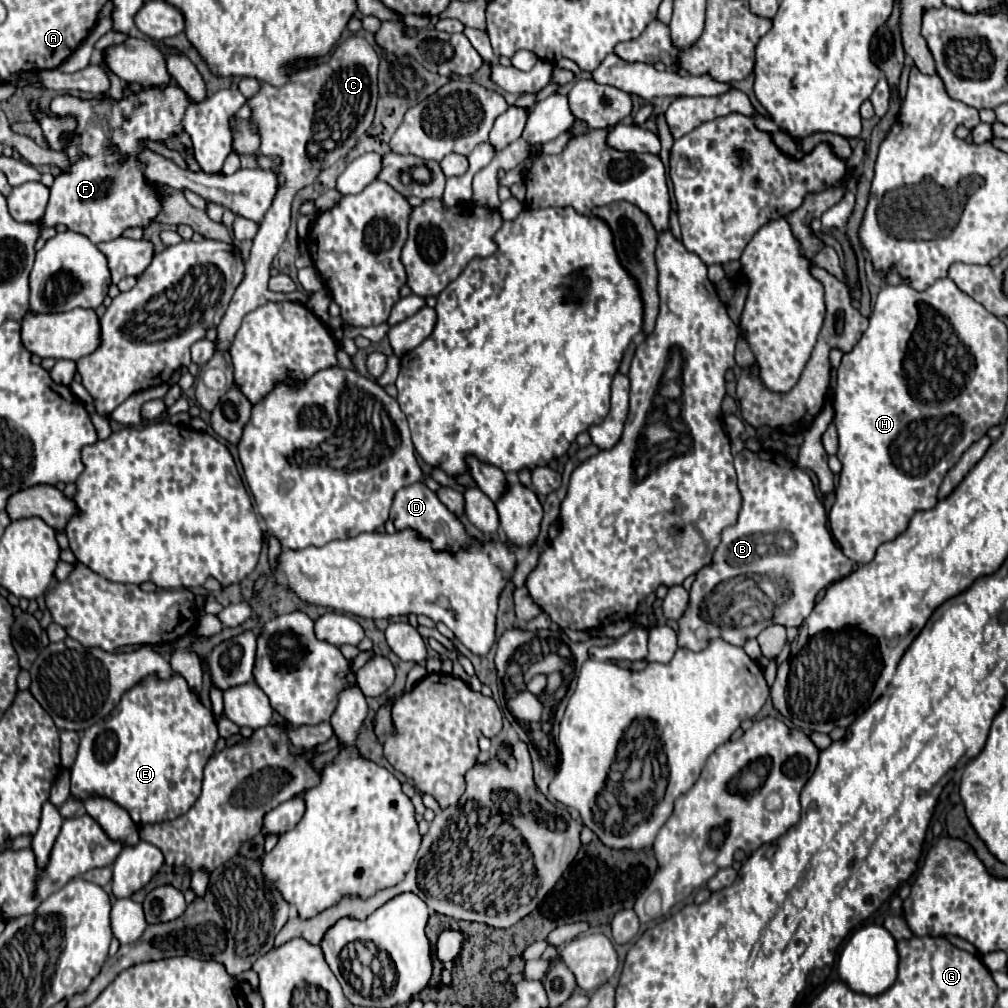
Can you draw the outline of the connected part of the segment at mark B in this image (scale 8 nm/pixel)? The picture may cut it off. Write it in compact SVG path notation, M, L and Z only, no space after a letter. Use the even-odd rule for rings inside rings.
M742 450L734 456L734 468L738 472L738 488L742 492L742 510L736 526L728 526L722 532L722 542L714 552L714 562L710 566L704 566L696 582L690 590L690 606L686 614L680 618L678 626L678 646L688 650L702 650L706 646L706 640L700 644L696 638L696 630L704 628L708 632L708 640L722 638L724 642L730 642L734 646L742 646L748 638L756 638L764 628L772 624L780 624L784 628L802 626L802 622L808 618L808 614L814 608L816 594L836 580L842 580L852 572L852 562L842 554L842 550L836 548L832 534L826 526L826 510L822 502L816 496L812 478L808 472L798 468L792 460L780 456L780 454L766 454L766 452L752 452ZM782 536L790 540L788 550L782 546ZM784 576L786 584L780 584L780 600L772 600L760 586L756 586L758 580L776 580Z

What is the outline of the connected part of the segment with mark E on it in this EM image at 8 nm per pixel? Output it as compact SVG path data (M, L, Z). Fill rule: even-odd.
M174 674L170 680L148 676L132 690L128 690L122 696L122 702L104 720L84 732L76 760L72 764L70 792L76 800L82 802L90 796L110 798L128 810L138 826L174 820L186 814L186 810L190 810L194 804L194 798L198 798L198 790L202 788L202 770L208 758L214 754L218 738L220 734L212 710L208 710L198 700L198 696L190 690L180 674Z

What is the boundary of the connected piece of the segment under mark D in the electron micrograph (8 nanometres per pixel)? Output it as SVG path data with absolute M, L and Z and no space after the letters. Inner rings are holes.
M416 482L412 486L406 486L406 488L398 490L398 494L394 496L392 508L390 508L390 520L394 522L396 530L412 528L416 534L420 534L420 538L424 538L426 542L430 542L436 552L442 552L442 550L458 552L458 550L462 550L462 548L466 548L470 544L470 536L468 536L464 524L456 518L454 512L450 512L440 502L440 498L436 496L436 492L432 492L422 482Z

